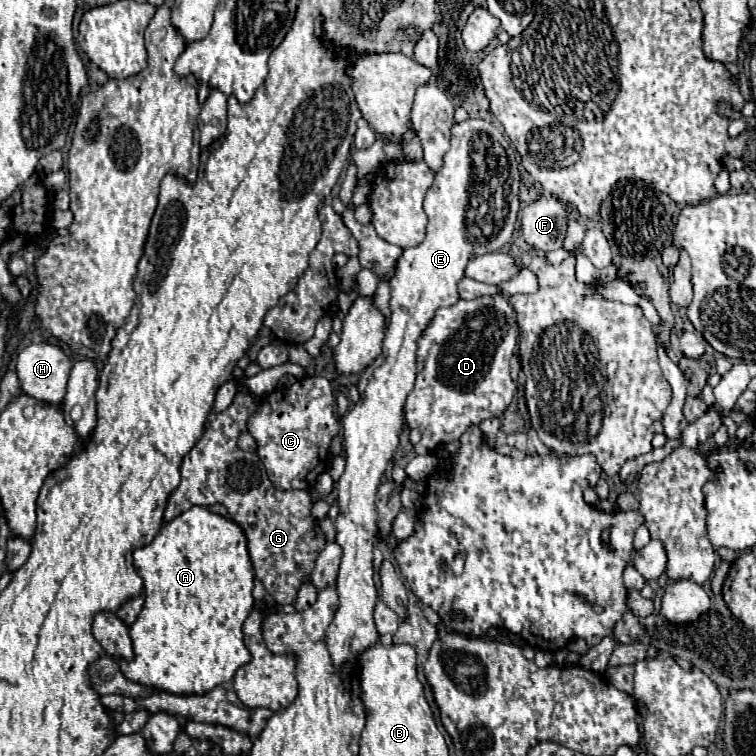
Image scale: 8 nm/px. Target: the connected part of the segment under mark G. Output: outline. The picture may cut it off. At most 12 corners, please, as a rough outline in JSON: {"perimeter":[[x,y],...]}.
{"perimeter":[[238,392],[182,460],[164,522],[224,504],[256,578],[294,604],[326,546],[308,490],[276,490],[238,448]]}

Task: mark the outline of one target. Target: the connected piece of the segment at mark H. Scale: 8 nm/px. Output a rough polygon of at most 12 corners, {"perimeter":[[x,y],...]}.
{"perimeter":[[30,344],[16,362],[22,392],[62,404],[68,354]]}

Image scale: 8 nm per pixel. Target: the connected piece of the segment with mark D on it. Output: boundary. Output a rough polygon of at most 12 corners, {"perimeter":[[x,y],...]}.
{"perimeter":[[500,294],[440,308],[418,340],[416,454],[502,416],[516,312]]}

